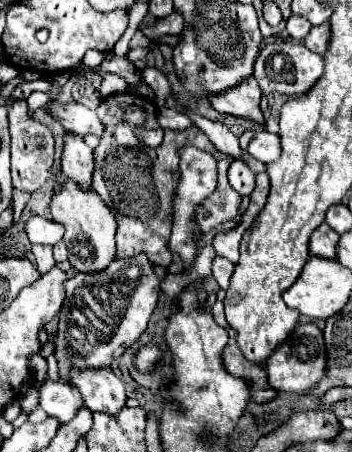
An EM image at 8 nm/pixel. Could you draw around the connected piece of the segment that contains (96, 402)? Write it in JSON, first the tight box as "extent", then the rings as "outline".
{"extent":[71,370,127,414],"outline":[[[73,370],[71,382],[79,388],[91,412],[119,414],[127,402],[123,382],[111,370]]]}

